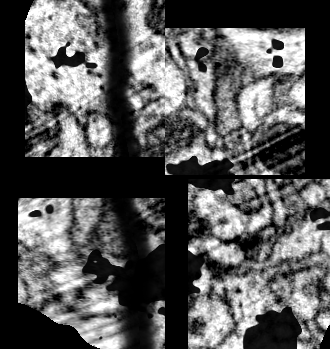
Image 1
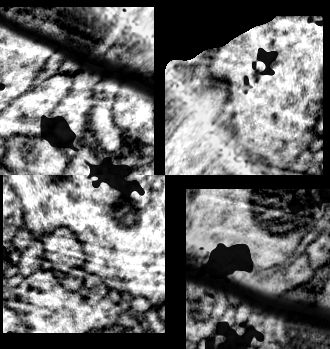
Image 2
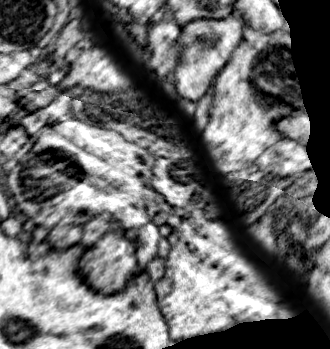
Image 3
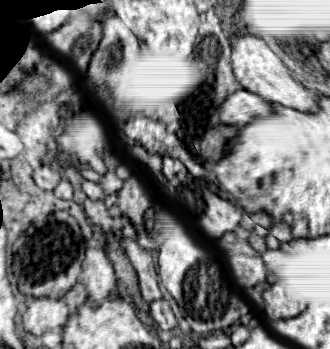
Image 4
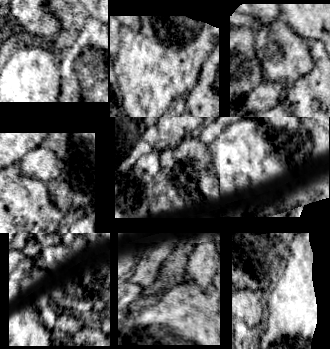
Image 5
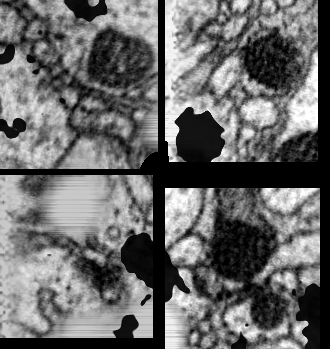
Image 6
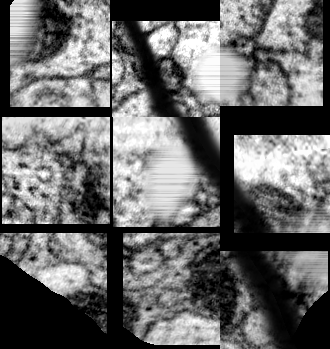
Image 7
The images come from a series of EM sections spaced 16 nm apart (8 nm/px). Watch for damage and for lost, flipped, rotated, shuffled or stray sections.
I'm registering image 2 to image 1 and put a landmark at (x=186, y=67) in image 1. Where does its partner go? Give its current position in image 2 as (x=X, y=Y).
(x=298, y=256)

